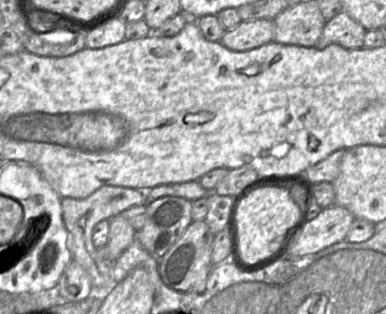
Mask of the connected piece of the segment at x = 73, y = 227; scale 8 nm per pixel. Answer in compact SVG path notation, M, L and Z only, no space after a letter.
M103 186L84 199L61 199L63 221L68 231L67 247L73 260L88 272L93 286L114 288L117 284L111 278L111 264L101 261L98 257L97 248L92 241L93 228L102 220L110 220L130 207L141 205L147 205L147 194L145 192L118 186Z

